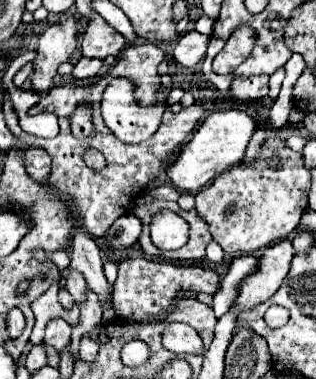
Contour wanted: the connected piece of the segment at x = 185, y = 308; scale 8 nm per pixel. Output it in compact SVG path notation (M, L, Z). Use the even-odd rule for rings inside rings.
M197 299L177 301L175 309L165 317L165 321L183 321L187 325L193 325L195 331L199 331L205 345L213 341L213 329L217 325L217 317L213 315L213 309L205 303L199 303Z

